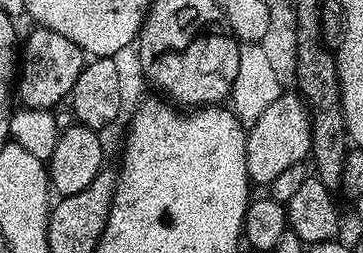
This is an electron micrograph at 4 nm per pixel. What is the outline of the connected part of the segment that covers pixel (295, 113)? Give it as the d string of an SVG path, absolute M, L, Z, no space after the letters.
M283 92L260 115L260 120L249 123L246 135L246 163L248 176L255 187L269 187L280 172L297 162L306 162L311 153L311 113L297 93Z

